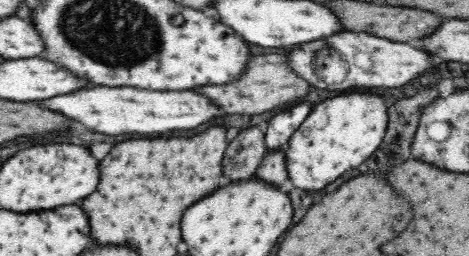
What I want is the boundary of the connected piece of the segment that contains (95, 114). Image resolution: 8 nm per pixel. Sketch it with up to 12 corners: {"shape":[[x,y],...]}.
{"shape":[[130,86],[42,102],[104,134],[164,134],[222,108],[192,90]]}

